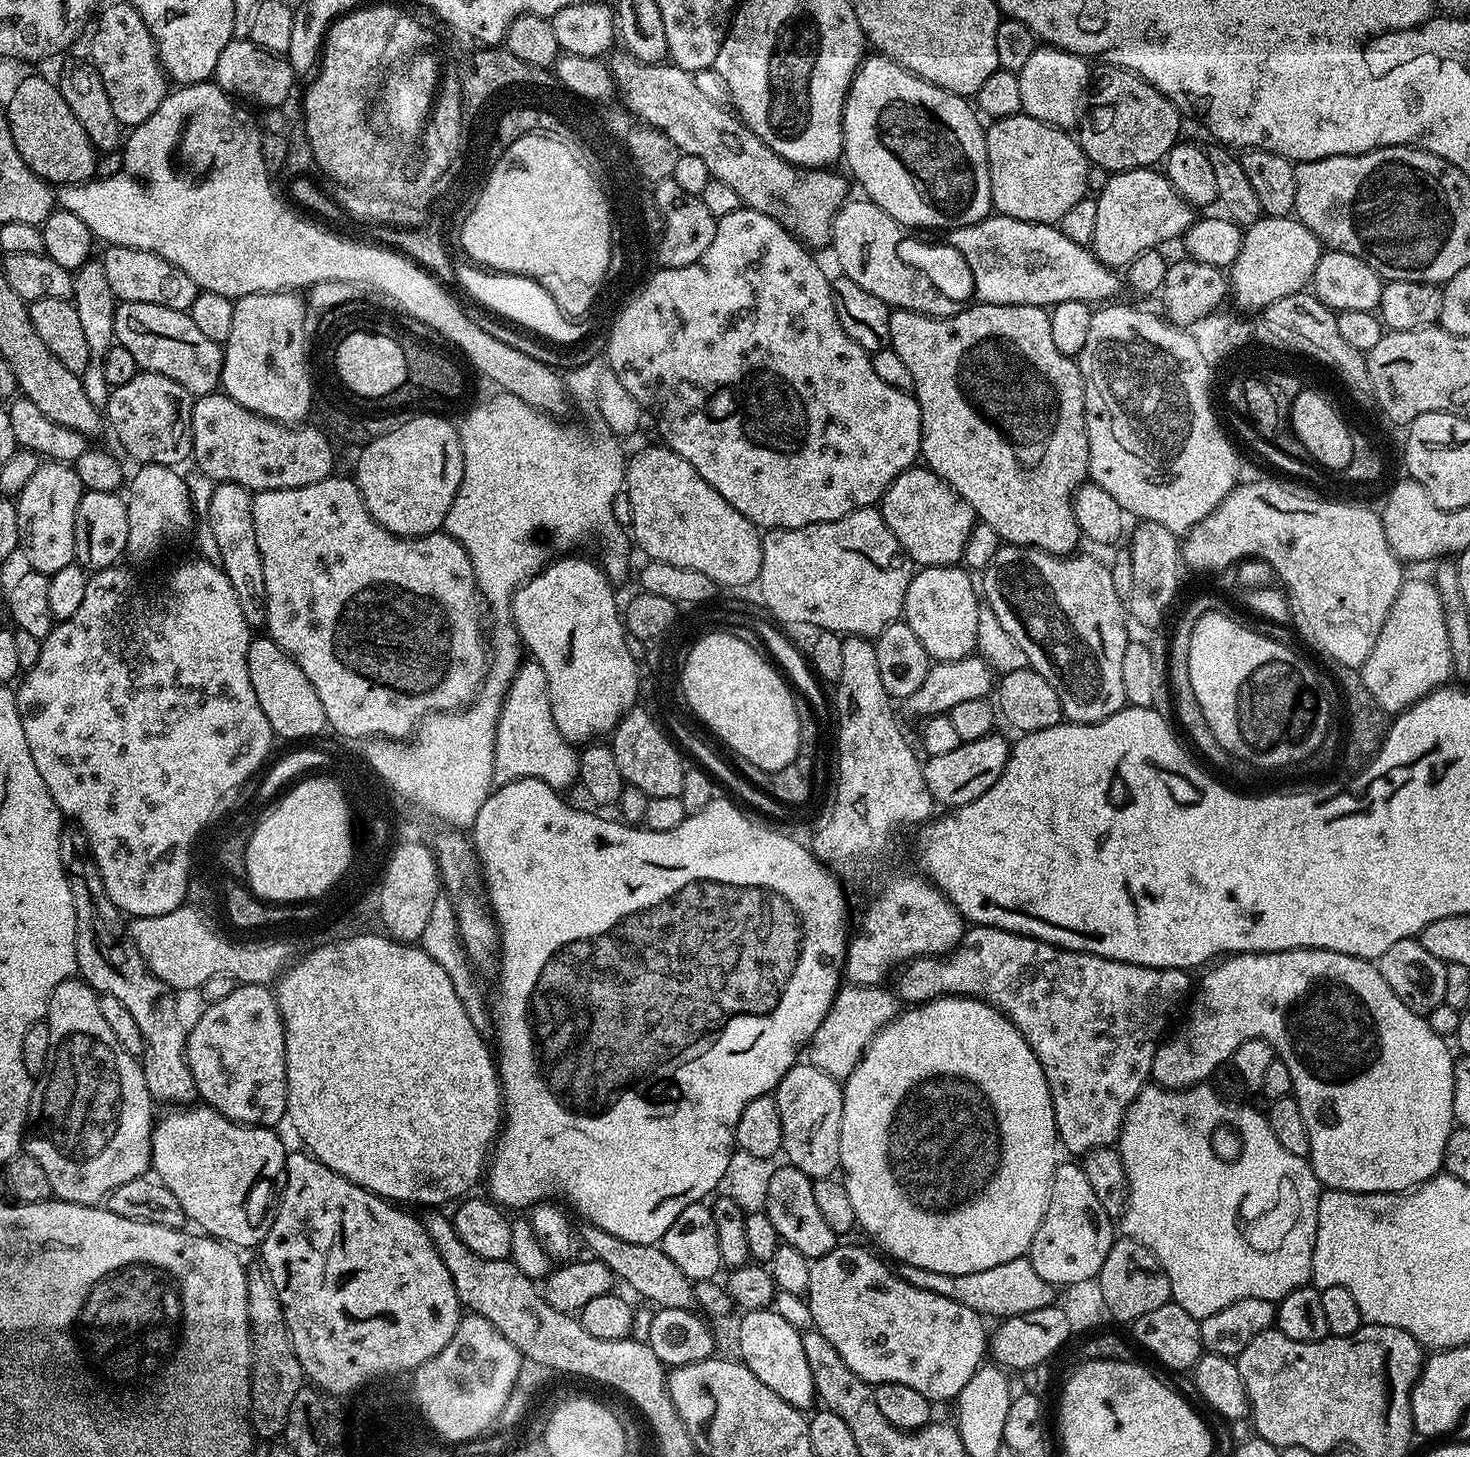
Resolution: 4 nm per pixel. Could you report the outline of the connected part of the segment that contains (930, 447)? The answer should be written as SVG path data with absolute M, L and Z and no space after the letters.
M979 302L972 305L973 308L961 307L960 311L952 316L927 316L911 312L909 308L902 308L893 311L890 318L890 347L898 354L898 358L902 358L906 370L910 370L916 405L920 408L920 451L923 463L938 473L972 507L977 521L993 527L1001 541L1021 544L1024 548L1040 548L1055 556L1068 556L1075 553L1079 549L1076 547L1082 544L1080 527L1072 509L1072 497L1080 489L1080 485L1089 479L1084 379L1080 373L1080 365L1073 357L1062 354L1058 346L1054 346L1050 315L1045 309Z

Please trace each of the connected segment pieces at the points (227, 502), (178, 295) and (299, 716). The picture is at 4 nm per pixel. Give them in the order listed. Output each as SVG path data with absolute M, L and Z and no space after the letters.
M217 483L212 490L206 523L214 530L214 542L218 542L218 563L224 569L234 594L238 594L238 606L246 618L249 629L260 630L268 623L266 610L266 578L262 574L262 554L258 554L258 538L254 538L253 493L241 484Z
M108 246L103 249L102 259L110 290L120 302L150 302L154 306L170 306L170 310L187 312L197 294L196 284L178 270L166 258L153 252L137 248L117 248Z
M260 635L248 645L248 673L250 686L254 686L254 694L258 694L258 706L262 706L262 714L266 714L266 722L270 722L273 733L279 739L281 736L284 740L304 740L325 731L322 702L318 702L310 678L302 674L290 654L283 652L267 635Z

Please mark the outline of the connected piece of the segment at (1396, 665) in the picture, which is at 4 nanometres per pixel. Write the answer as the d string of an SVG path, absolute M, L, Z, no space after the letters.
M1409 579L1396 600L1396 606L1392 609L1387 624L1380 631L1380 641L1374 646L1372 656L1366 660L1363 668L1359 669L1366 690L1370 690L1374 702L1383 712L1399 714L1406 711L1411 704L1417 704L1423 696L1433 692L1435 688L1447 685L1452 668L1454 669L1454 661L1450 634L1447 633L1444 607L1435 583L1428 581L1427 584L1424 580Z

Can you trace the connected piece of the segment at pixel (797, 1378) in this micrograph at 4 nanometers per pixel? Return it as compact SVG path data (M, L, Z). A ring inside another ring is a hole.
M771 1307L759 1308L741 1315L740 1329L736 1332L736 1340L740 1343L739 1359L778 1398L782 1398L790 1406L808 1410L818 1397L814 1378L810 1374L810 1362L806 1362L806 1350L802 1350L801 1329L795 1328L782 1315Z

